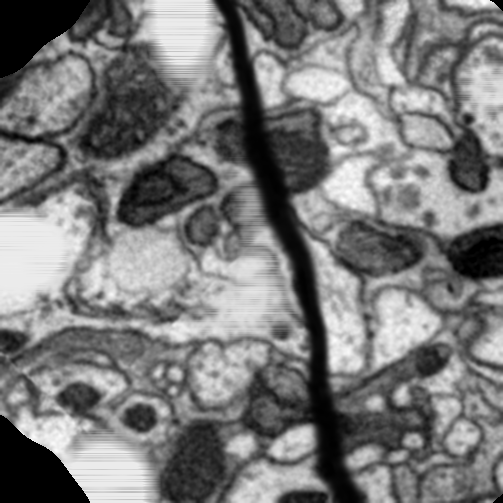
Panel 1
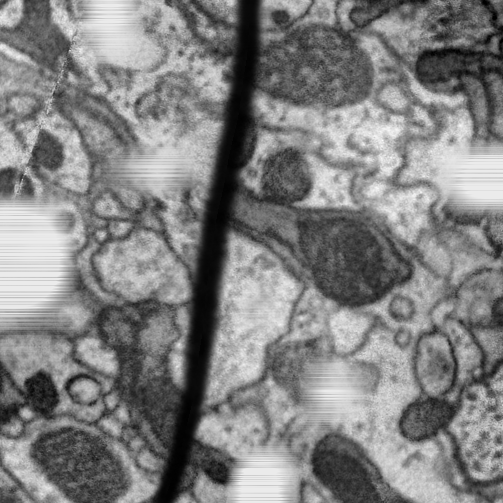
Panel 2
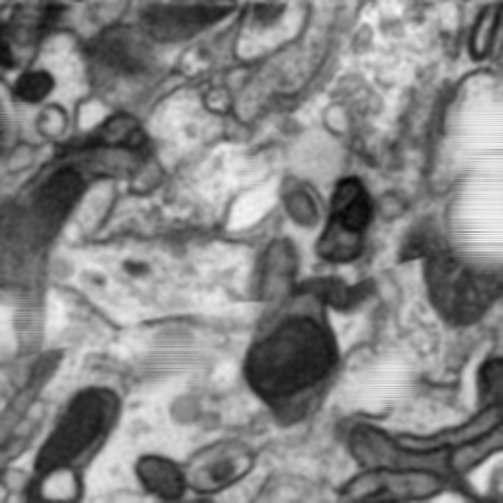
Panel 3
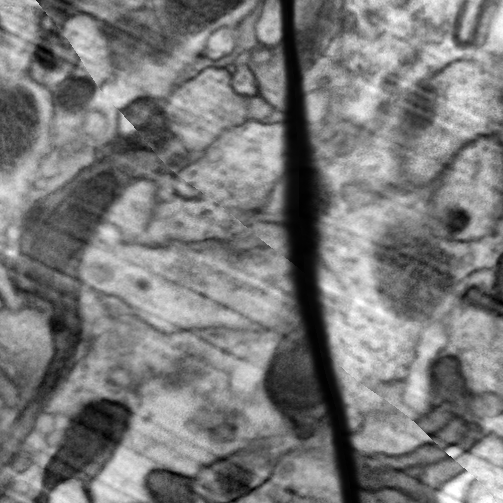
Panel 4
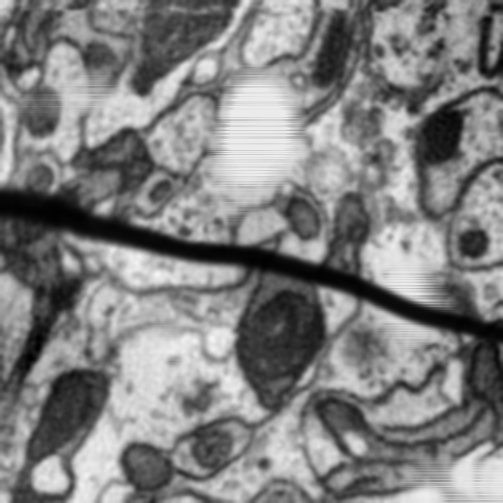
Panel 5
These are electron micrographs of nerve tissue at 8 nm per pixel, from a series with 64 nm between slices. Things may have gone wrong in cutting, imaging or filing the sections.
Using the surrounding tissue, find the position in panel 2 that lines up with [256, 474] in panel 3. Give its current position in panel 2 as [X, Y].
[453, 330]

